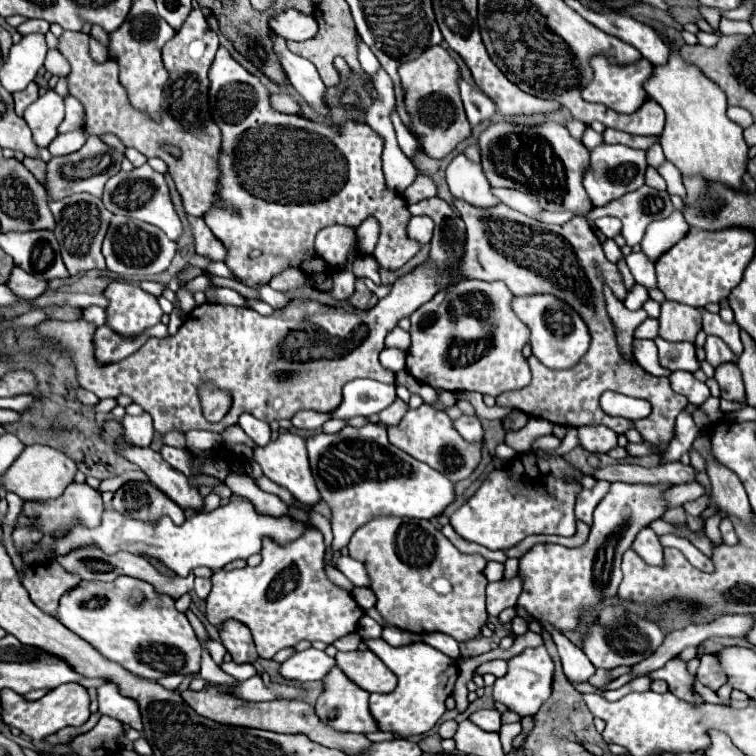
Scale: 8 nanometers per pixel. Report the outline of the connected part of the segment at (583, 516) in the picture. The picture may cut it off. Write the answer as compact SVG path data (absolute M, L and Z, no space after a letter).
M597 482L591 490L581 490L575 502L575 516L577 520L585 522L587 526L593 524L593 510L601 502L601 498L609 492L609 482Z

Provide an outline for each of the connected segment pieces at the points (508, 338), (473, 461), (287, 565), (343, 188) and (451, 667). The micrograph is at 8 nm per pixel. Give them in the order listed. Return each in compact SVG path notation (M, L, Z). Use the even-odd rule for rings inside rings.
M463 280L439 292L411 314L411 346L407 348L407 372L419 382L449 392L479 392L497 398L509 390L521 390L531 382L531 370L521 350L529 340L529 328L511 310L513 294L503 282Z
M421 404L417 410L409 410L397 426L389 426L389 442L419 462L429 464L431 468L443 472L451 482L459 482L471 476L471 472L481 462L481 444L471 444L459 436L451 426L451 420L445 412L435 410L429 404Z
M309 528L305 536L293 544L277 544L265 540L263 562L255 568L219 570L213 574L213 590L205 600L205 618L217 630L223 622L237 620L251 630L261 658L273 658L281 648L301 640L321 640L333 644L357 630L363 610L357 606L349 590L335 586L325 574L325 544L317 528Z
M219 46L217 56L209 70L209 104L215 122L223 132L223 146L219 156L221 166L221 198L231 206L231 210L215 208L205 216L205 224L211 228L217 240L227 248L225 264L237 276L237 280L249 288L257 288L257 284L269 284L273 276L281 274L285 268L297 268L305 274L323 274L329 272L327 264L319 260L315 250L315 236L321 228L331 224L341 224L357 230L363 220L373 216L379 222L379 240L373 250L373 258L385 270L399 270L405 266L421 248L419 242L407 236L407 224L411 220L411 212L407 210L407 202L401 194L387 188L383 170L381 170L381 152L383 138L373 132L368 124L343 122L337 126L317 124L301 116L281 114L269 102L269 90L261 84L257 76L247 72L229 52ZM279 148L281 150L281 170L275 170L273 154L263 156L263 150ZM261 250L259 258L251 258L249 252Z
M365 638L367 648L377 654L383 664L397 676L397 688L389 694L371 694L369 712L381 732L391 732L395 738L411 738L429 732L445 712L445 700L453 694L455 680L459 676L457 662L445 656L441 650L417 642L401 648L389 646L383 638Z

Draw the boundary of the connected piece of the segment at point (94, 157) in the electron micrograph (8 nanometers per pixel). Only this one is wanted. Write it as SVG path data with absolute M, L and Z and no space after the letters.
M89 136L85 146L73 154L53 158L47 164L47 184L45 190L51 200L59 200L77 192L89 192L93 196L103 194L103 186L113 176L113 148L107 146L99 136Z

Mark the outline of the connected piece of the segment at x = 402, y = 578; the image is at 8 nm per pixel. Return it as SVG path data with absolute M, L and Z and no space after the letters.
M377 516L355 530L349 542L349 556L359 560L371 578L377 596L375 608L389 626L421 632L443 632L457 642L481 634L487 622L483 574L487 560L477 554L459 552L429 520Z

